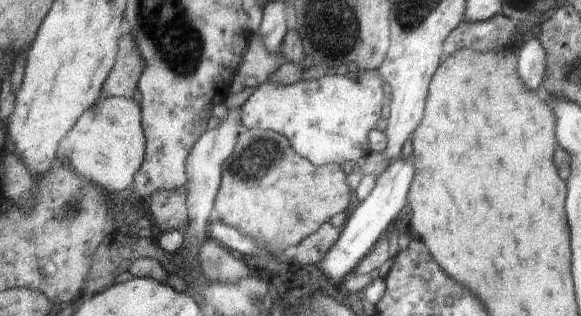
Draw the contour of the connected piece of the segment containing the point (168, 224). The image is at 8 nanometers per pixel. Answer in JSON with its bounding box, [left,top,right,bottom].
[149,186,189,232]

